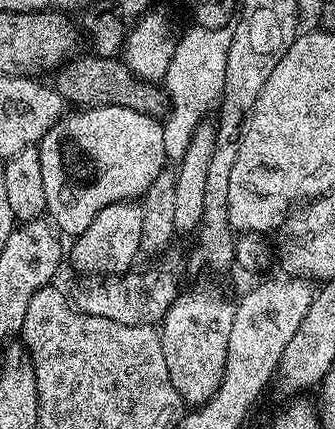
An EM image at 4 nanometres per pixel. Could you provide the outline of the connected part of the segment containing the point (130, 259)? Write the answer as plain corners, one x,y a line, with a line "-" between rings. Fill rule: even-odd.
128,201
105,205
93,225
85,233
74,236
72,247
69,247
69,263
72,263
83,277
108,277
126,275
136,266
135,258
141,255
141,223
143,209
138,202

